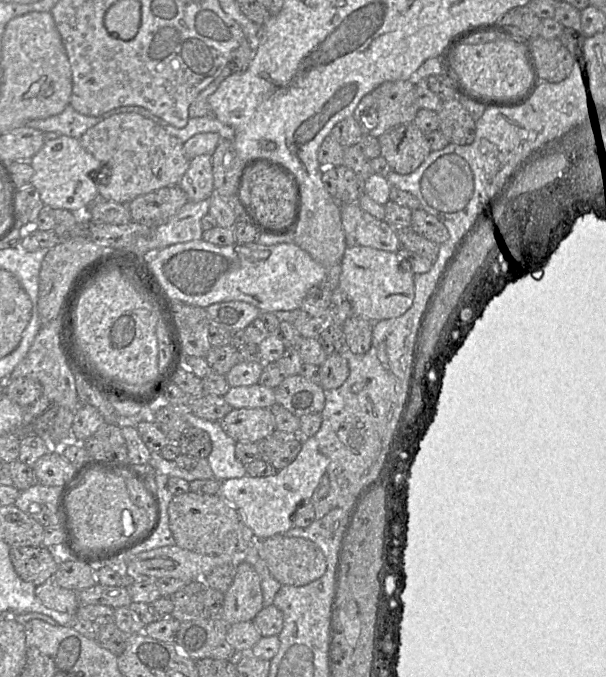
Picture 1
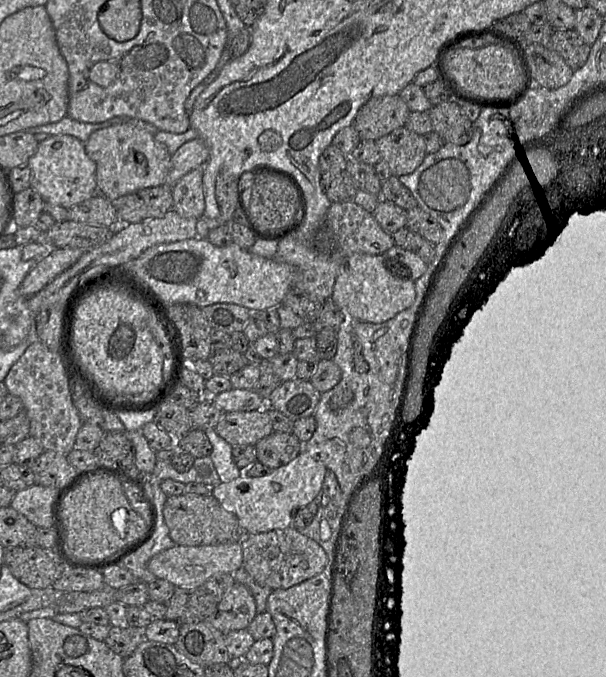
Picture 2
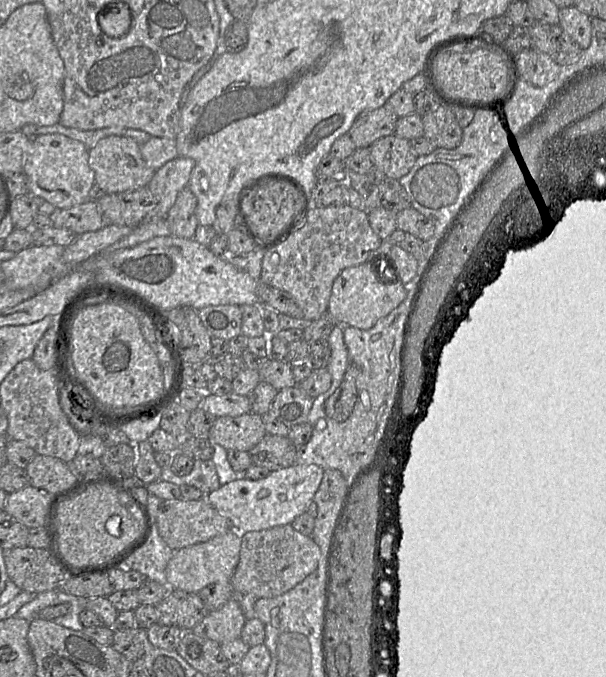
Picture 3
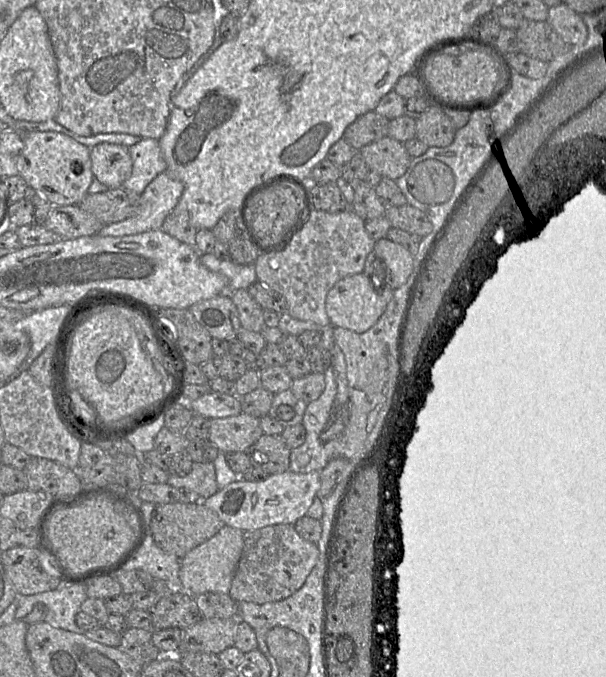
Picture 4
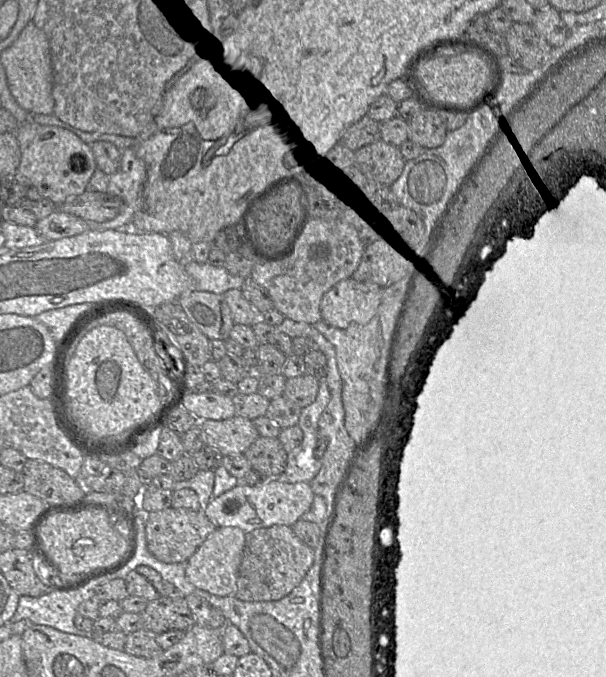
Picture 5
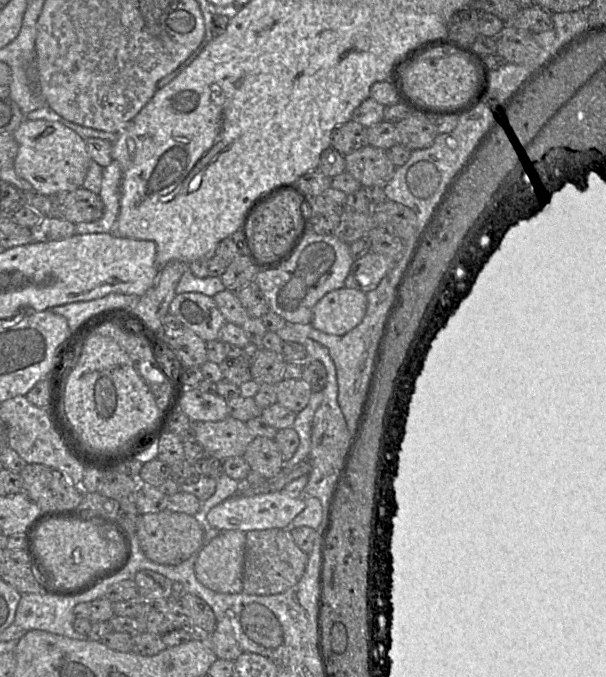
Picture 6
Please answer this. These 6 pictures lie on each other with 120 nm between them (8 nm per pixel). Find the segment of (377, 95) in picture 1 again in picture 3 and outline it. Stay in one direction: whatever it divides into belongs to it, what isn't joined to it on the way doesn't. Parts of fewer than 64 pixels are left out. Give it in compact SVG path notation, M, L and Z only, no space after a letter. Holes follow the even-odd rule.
M385 107L361 112L348 135L357 148L369 148L378 139L395 134L398 116Z

